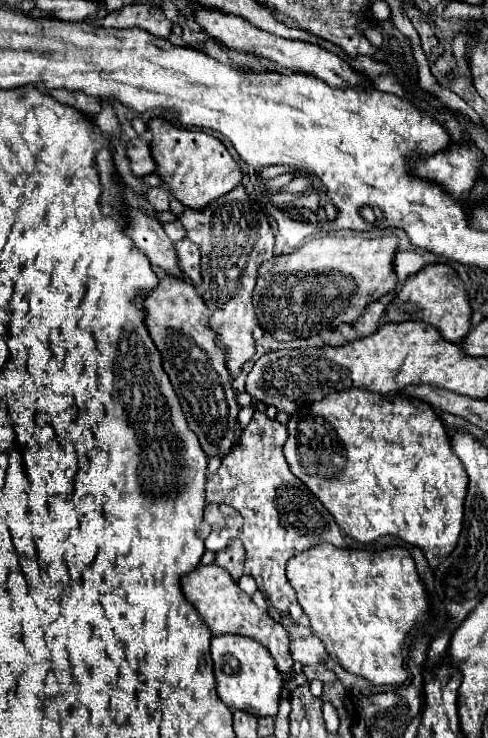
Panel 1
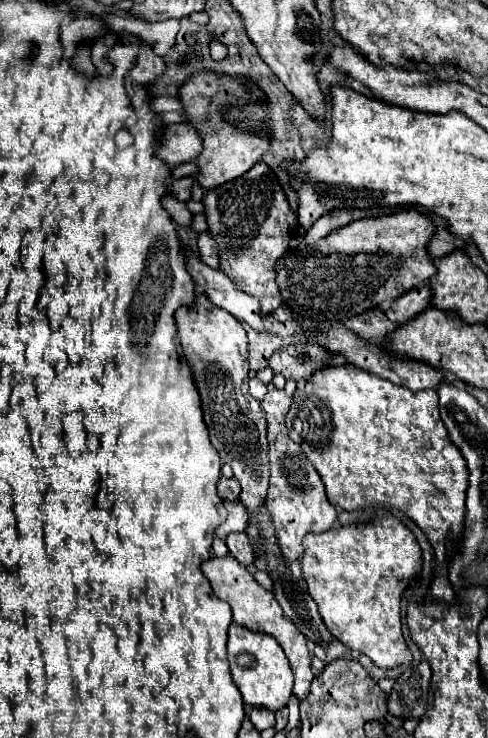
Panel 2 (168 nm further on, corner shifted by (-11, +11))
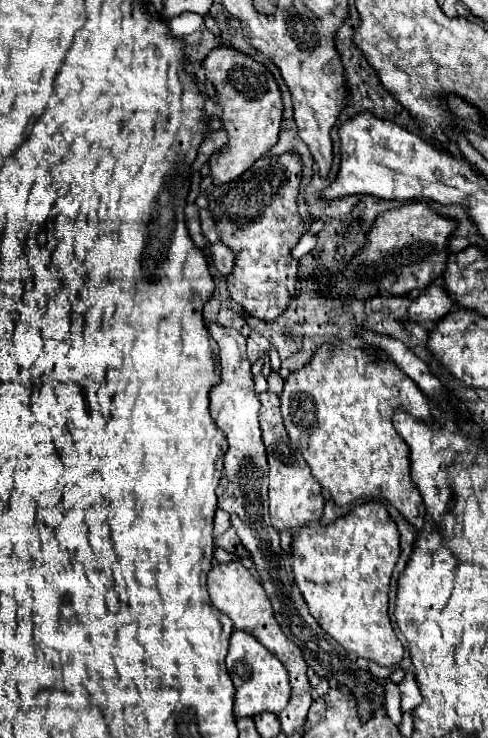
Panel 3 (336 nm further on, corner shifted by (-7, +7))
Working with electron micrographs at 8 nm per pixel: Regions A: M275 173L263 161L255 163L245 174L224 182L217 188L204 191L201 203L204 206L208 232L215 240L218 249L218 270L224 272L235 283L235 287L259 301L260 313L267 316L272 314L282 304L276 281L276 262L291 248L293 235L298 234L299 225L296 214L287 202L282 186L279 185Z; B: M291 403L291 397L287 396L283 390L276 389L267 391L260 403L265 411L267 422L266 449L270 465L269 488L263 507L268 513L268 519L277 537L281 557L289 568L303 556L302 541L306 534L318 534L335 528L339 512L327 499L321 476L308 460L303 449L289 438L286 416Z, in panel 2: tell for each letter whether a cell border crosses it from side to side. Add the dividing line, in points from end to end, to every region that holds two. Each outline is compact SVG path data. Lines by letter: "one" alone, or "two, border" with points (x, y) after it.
A: one
B: one

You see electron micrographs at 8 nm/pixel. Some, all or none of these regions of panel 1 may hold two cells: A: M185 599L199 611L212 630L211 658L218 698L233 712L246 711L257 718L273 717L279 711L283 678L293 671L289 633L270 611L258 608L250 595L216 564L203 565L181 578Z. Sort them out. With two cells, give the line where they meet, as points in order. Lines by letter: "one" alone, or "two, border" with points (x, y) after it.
A: two, border (213, 636), (229, 632), (253, 638), (271, 655), (276, 670), (282, 676)

